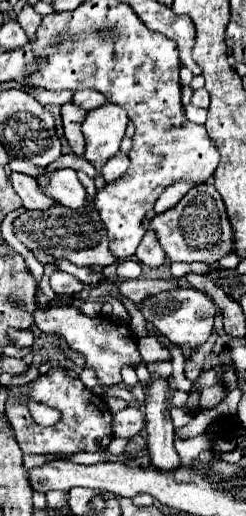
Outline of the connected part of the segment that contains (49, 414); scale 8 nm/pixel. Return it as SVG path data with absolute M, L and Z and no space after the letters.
M25 394L16 397L16 400L19 402L25 402L34 421L39 425L44 427L53 426L60 419L60 412L58 412L58 410L44 404L34 402L29 397L26 398Z

